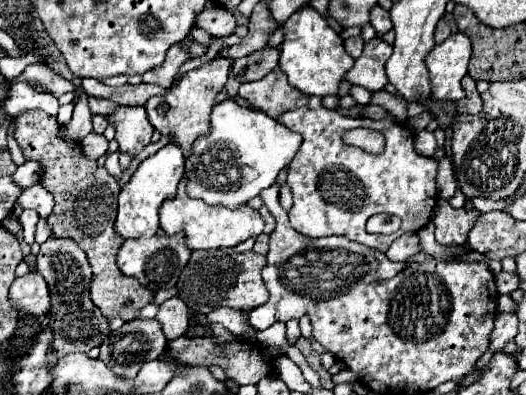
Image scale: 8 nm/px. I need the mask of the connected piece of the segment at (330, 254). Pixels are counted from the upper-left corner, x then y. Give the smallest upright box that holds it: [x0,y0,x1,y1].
[249,182,405,330]

